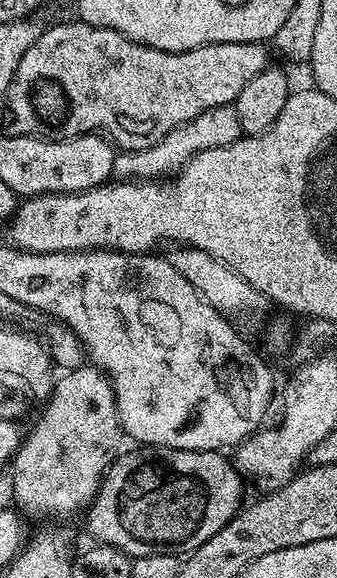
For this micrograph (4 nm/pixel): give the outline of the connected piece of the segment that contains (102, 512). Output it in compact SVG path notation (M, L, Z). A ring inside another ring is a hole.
M140 447L137 453L117 456L100 482L100 490L87 510L88 529L101 545L109 545L129 557L150 555L187 555L193 553L206 539L218 535L226 523L240 512L244 497L245 478L223 452L203 453L197 449Z

